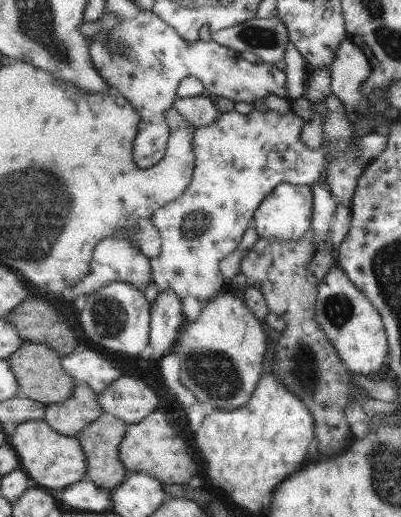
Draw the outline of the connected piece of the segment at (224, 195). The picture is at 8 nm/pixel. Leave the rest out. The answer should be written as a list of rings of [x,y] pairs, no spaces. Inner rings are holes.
[[[252,109],[248,115],[241,115],[233,110],[220,113],[211,124],[194,130],[195,167],[191,183],[176,199],[152,212],[152,223],[161,237],[161,252],[150,260],[151,281],[154,281],[158,291],[171,289],[181,301],[192,295],[203,304],[214,299],[228,285],[218,265],[226,255],[236,251],[262,200],[280,184],[310,186],[321,182],[322,173],[326,170],[326,152],[324,147],[313,151],[300,141],[304,124],[305,121],[294,111],[280,114],[273,110],[262,113]],[[278,145],[282,149],[292,149],[296,155],[292,159],[292,169],[288,171],[274,171],[268,165],[270,153],[276,151]]]

